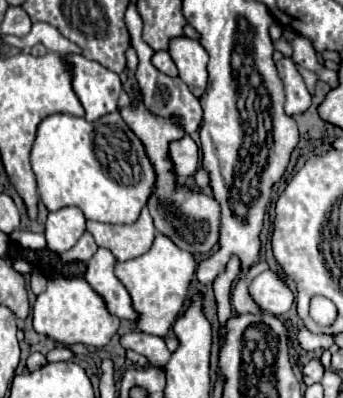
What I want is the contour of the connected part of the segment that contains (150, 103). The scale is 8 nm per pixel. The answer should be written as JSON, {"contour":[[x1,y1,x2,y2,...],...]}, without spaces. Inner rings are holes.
{"contour":[[139,46,137,48,137,56,139,56,139,66,137,66,137,82,139,82,139,88,143,92,143,98,145,98,145,106,153,112,153,114,159,114,159,116,169,116,169,114,177,114,181,116,181,124,185,128,187,134,193,134,199,130,201,126,201,120,203,120,203,110,201,110,201,104,197,98,193,98,191,90,185,86,185,82,181,82,179,78,171,78,163,72,159,72,153,64,151,64,151,54,153,50,149,46]]}

